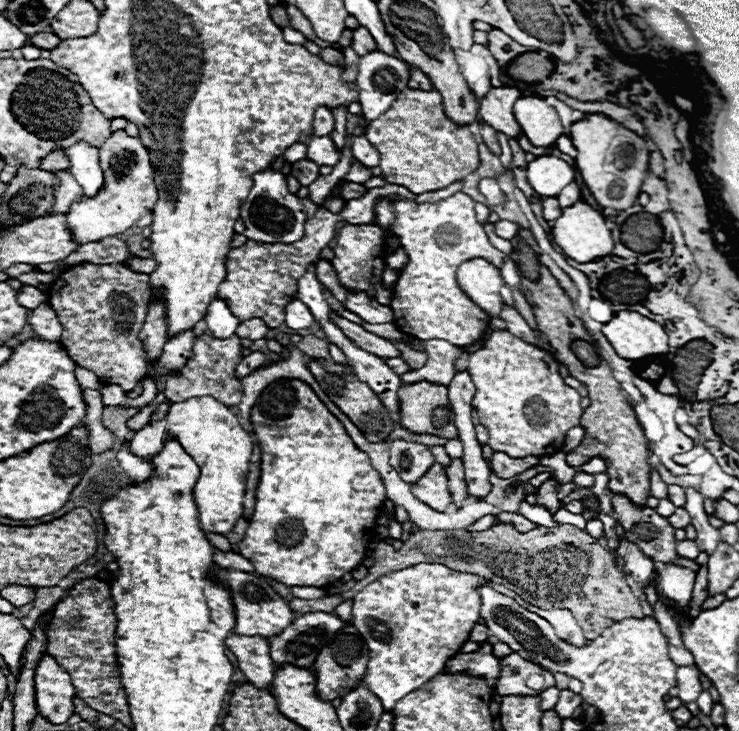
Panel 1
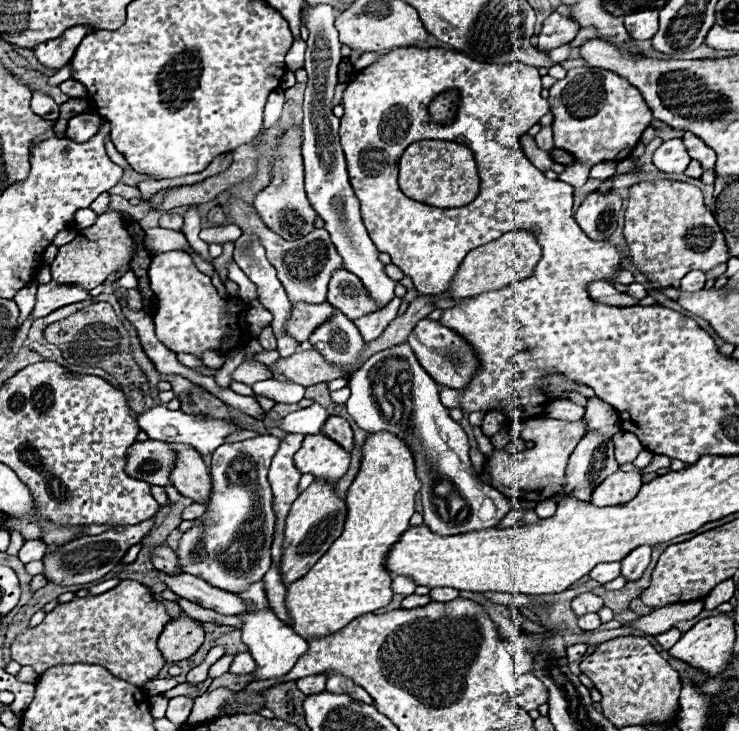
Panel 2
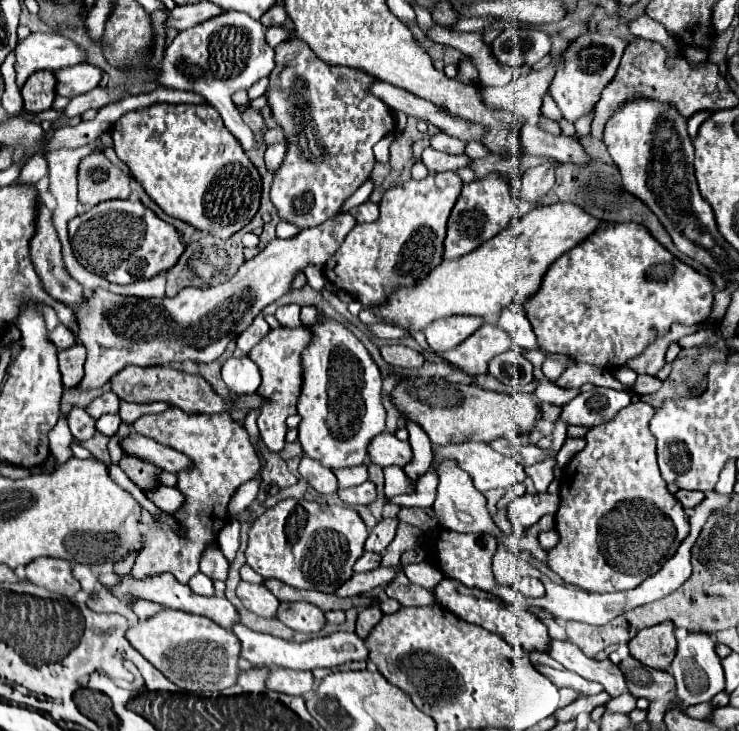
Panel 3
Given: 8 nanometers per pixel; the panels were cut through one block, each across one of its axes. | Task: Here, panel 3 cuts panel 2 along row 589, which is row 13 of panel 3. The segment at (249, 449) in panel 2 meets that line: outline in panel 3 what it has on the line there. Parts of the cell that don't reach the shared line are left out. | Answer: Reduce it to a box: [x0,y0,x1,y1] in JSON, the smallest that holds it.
[154,10,274,152]

